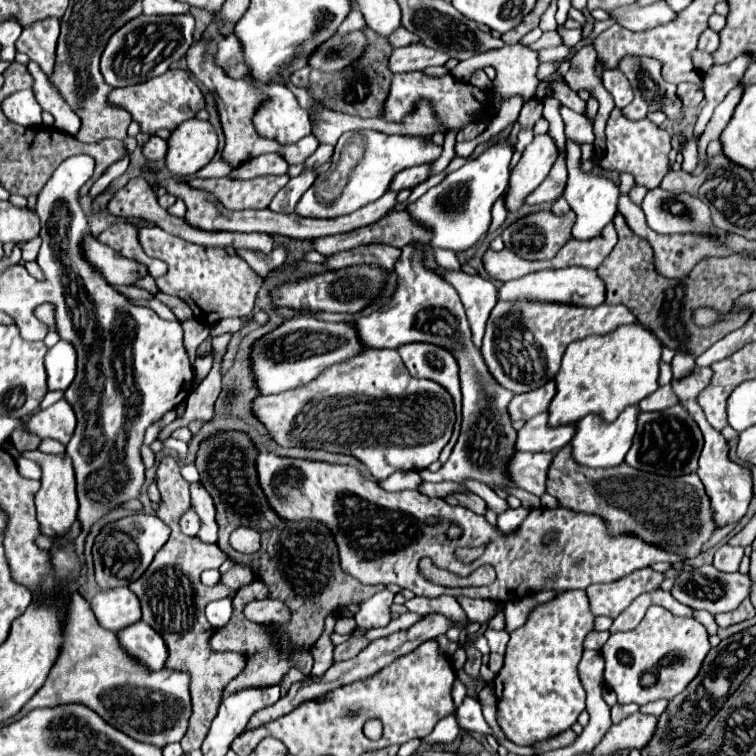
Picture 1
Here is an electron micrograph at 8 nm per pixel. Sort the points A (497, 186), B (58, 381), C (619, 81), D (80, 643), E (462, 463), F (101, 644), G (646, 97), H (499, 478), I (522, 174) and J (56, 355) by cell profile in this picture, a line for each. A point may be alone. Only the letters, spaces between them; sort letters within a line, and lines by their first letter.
A
B J
C
D F
E H
G
I

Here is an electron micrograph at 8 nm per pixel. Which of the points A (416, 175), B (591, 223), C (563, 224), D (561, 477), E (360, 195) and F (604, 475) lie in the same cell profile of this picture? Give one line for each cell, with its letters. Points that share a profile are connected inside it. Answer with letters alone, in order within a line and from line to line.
A
B
C
D F
E

